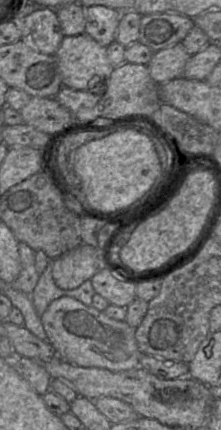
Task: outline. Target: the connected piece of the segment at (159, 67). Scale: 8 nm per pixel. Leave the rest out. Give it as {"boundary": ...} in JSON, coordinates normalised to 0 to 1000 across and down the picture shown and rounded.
{"boundary":[[[824,100],[692,123],[670,153],[674,170],[715,195],[828,177],[833,158],[864,130]]]}

